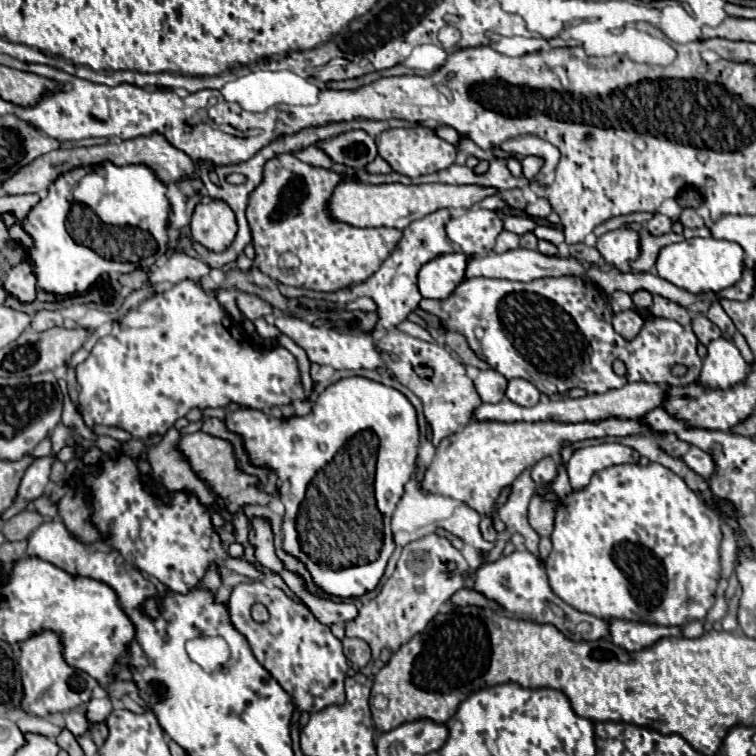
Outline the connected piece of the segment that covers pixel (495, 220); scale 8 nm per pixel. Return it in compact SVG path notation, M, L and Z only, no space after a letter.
M468 208L460 216L446 224L446 234L450 242L458 244L468 256L486 256L494 250L498 234L504 230L498 212L484 208Z

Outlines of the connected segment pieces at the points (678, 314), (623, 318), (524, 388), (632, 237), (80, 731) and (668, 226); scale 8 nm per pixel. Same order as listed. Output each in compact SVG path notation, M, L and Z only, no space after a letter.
M654 296L654 306L652 306L652 316L660 316L660 318L670 318L676 320L682 326L688 326L692 322L688 310L672 300L664 300L664 296Z
M626 310L626 312L614 314L614 322L612 324L614 324L614 330L618 334L622 334L626 340L630 340L630 338L634 338L640 332L644 320L642 320L640 314L636 314L632 310Z
M516 378L508 382L508 390L506 390L506 398L512 400L518 406L532 406L540 402L540 392L534 384L530 384L528 380Z
M618 228L598 238L598 252L612 268L630 264L640 256L640 234L630 228Z
M76 708L76 710L66 712L64 714L64 724L74 736L84 736L84 734L90 732L90 720L86 718L84 708Z
M656 214L652 220L648 220L648 222L644 224L644 228L646 228L650 234L660 236L660 234L668 234L668 232L672 230L672 222L670 222L670 218L666 218L664 214Z

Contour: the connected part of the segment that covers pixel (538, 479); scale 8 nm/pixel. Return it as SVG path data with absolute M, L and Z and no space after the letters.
M544 458L536 466L532 466L532 480L538 486L552 482L554 476L556 476L556 462L554 462L554 458Z

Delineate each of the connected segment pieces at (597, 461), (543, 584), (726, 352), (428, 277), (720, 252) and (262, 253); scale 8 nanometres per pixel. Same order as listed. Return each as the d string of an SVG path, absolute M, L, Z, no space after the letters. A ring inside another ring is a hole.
M610 442L610 444L598 444L598 446L588 446L582 450L576 450L566 466L568 478L570 478L570 486L574 490L586 488L588 480L610 466L616 464L638 464L640 462L640 454L628 446L622 446L618 442Z
M516 550L510 556L502 556L498 562L484 564L484 566L480 566L474 572L474 576L476 576L474 588L478 592L482 592L484 596L496 600L510 614L528 614L534 622L554 624L564 636L568 636L572 640L598 640L598 638L608 636L608 624L606 624L606 620L600 620L596 616L590 616L590 614L574 610L572 606L568 606L566 602L562 602L552 592L540 560L534 554L530 554L528 550ZM582 622L590 624L588 632L580 632L578 630L578 626Z
M728 338L710 342L708 356L704 358L700 382L708 388L730 388L742 382L748 374L748 364L736 344Z
M452 252L438 256L422 266L418 274L418 288L424 298L446 300L456 284L464 280L466 256L462 252Z
M692 238L680 244L670 244L660 250L656 262L656 270L660 278L692 294L704 294L704 292L718 294L724 288L732 288L742 280L744 268L746 268L744 250L734 242L716 240L716 238Z
M280 154L266 162L264 180L252 192L246 210L256 250L256 268L282 284L322 292L336 292L340 288L360 284L372 276L376 268L380 268L400 242L400 230L354 228L332 220L326 212L326 202L338 182L338 174L308 166L292 154ZM284 252L292 252L300 258L298 272L284 274L278 268L278 258Z

